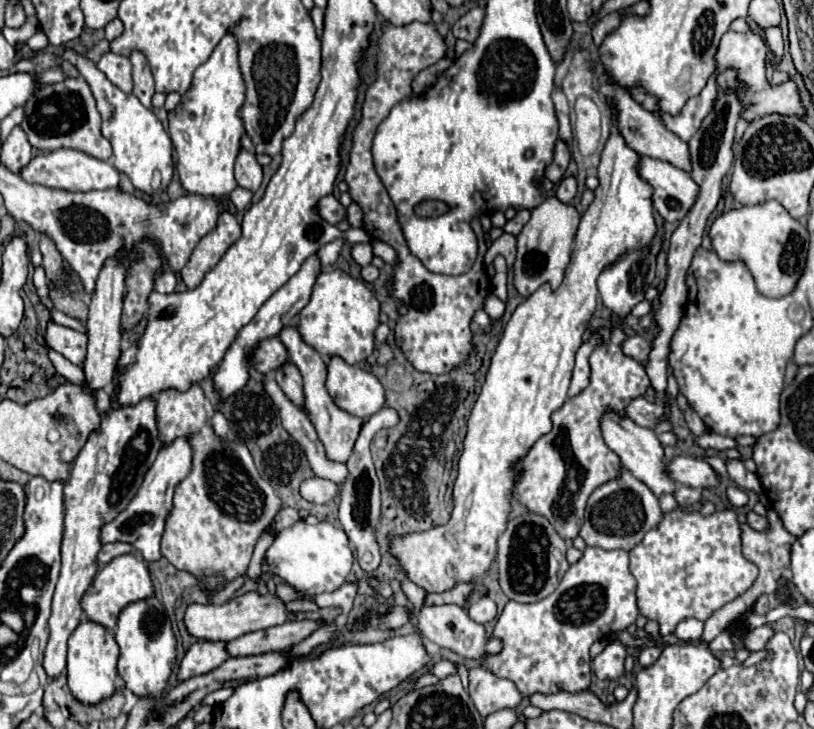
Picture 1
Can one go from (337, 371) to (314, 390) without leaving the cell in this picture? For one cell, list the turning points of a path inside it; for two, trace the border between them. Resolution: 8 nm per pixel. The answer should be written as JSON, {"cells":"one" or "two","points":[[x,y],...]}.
{"cells":"two","points":[[326,358],[327,374],[325,374],[324,383],[326,391],[334,400],[337,408],[363,420]]}

